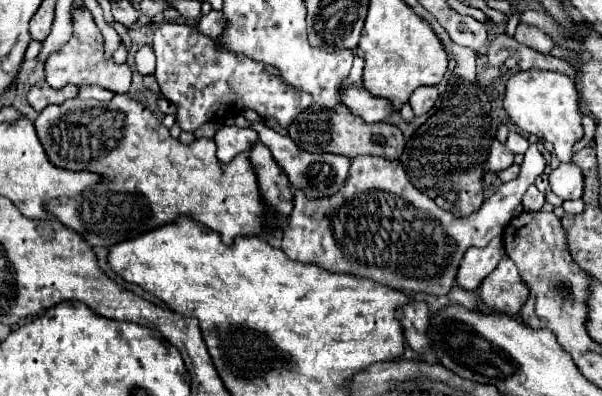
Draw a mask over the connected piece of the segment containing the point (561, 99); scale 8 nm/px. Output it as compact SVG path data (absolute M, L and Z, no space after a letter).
M537 68L519 70L505 82L503 108L519 130L535 134L547 142L561 162L571 160L573 144L583 136L583 126L575 82L567 74Z

